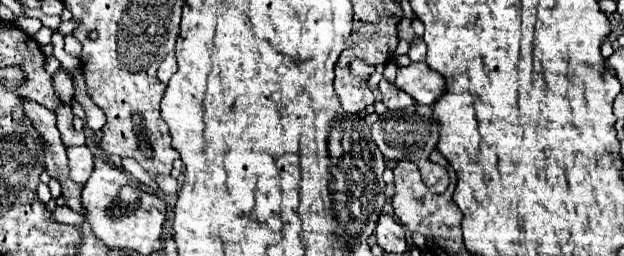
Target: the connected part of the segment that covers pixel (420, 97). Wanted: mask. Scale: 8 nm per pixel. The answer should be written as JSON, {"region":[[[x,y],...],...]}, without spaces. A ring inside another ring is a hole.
{"region":[[[409,64],[405,68],[397,68],[395,86],[407,92],[417,104],[433,104],[445,88],[445,80],[441,74],[427,68],[427,64]]]}

